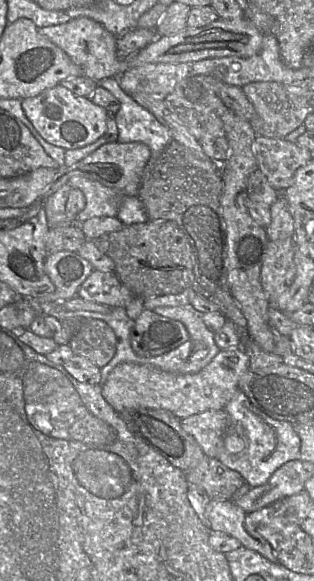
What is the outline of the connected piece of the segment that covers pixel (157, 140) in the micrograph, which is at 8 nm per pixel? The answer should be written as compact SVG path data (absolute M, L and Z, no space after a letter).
M117 77L104 78L97 85L108 90L120 103L119 110L113 115L118 129L116 141L143 143L149 147L152 156L171 142L169 130L120 88Z

